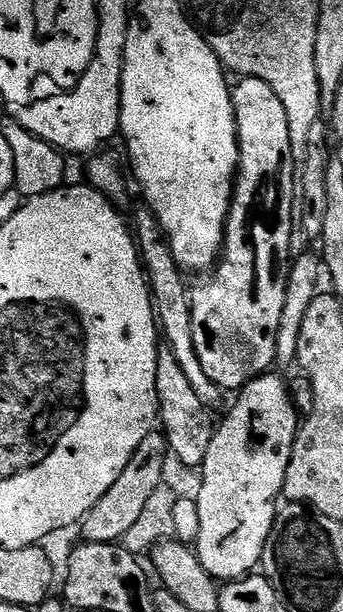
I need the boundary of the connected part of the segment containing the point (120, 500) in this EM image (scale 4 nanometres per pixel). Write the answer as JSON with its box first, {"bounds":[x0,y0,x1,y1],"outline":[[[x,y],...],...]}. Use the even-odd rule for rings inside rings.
{"bounds":[81,429,168,543],"outline":[[[155,429],[146,435],[143,442],[134,450],[133,457],[120,473],[120,478],[112,483],[112,487],[81,520],[83,535],[81,538],[90,543],[116,543],[125,538],[129,528],[136,523],[137,517],[144,511],[149,496],[163,484],[166,457],[168,458],[168,446],[165,434]]]}

